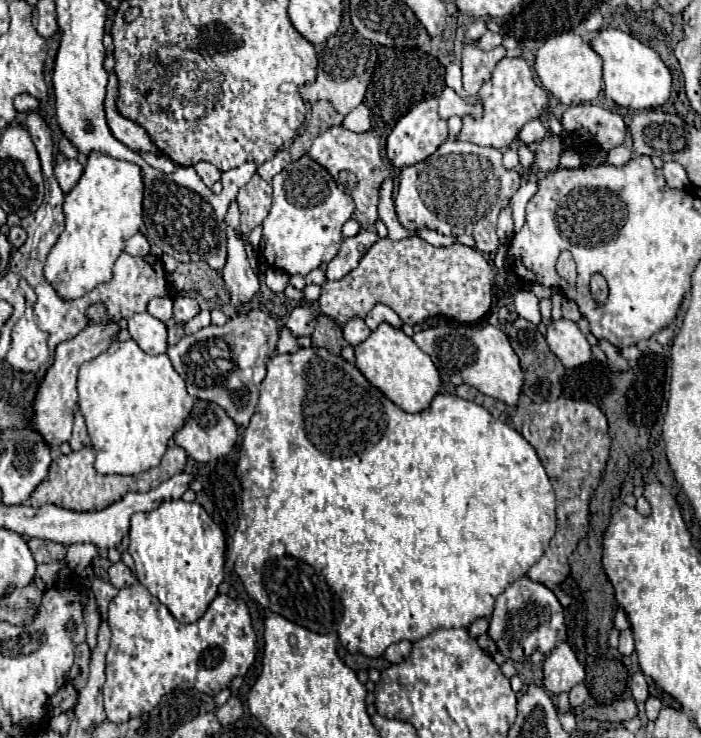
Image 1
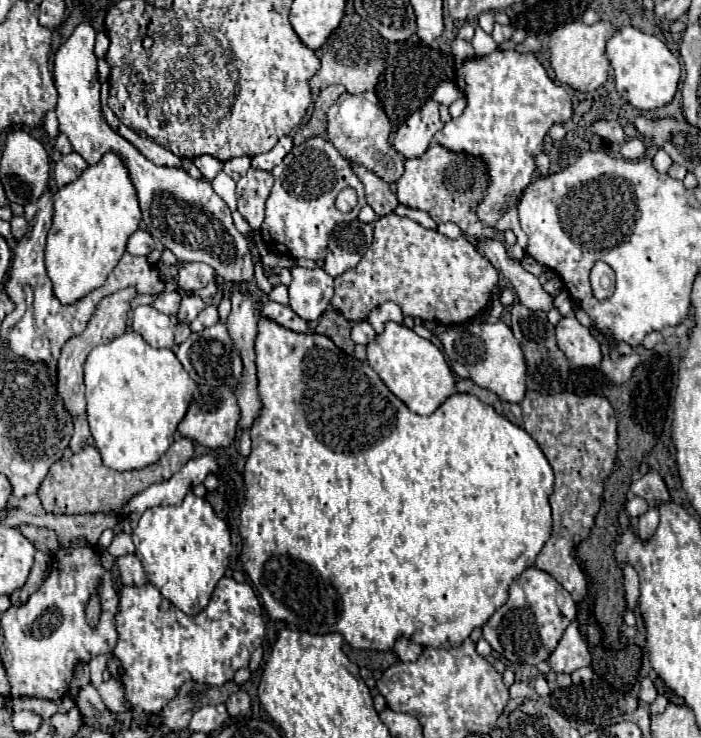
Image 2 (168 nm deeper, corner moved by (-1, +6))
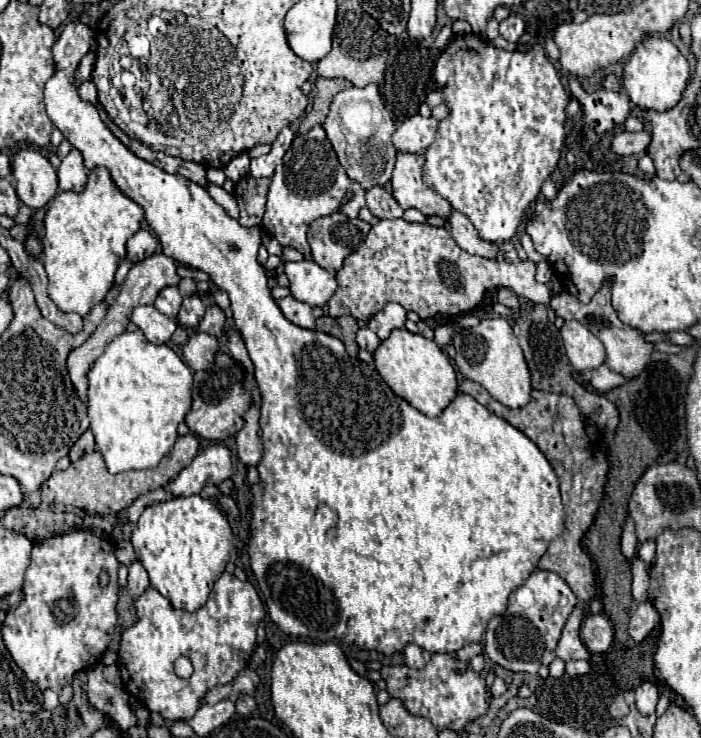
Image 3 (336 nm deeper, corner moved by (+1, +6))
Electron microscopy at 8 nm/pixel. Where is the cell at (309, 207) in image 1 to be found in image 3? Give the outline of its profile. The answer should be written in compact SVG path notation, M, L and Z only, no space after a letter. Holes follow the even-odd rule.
M313 126L305 134L297 134L291 148L283 156L283 166L275 170L267 194L267 210L263 216L263 230L277 238L281 246L291 246L303 252L311 252L307 246L307 228L313 220L341 212L349 220L358 217L359 210L365 206L365 190L349 180L347 172L337 160L337 154L331 142L325 136L323 126ZM345 194L353 194L351 200L345 200Z

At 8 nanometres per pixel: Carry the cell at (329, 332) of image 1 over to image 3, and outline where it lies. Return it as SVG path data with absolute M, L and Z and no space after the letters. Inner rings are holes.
M321 316L321 318L317 318L317 330L343 340L343 344L347 346L347 352L351 354L351 358L357 358L359 346L355 342L355 334L359 330L359 324L353 316L341 316L341 318Z

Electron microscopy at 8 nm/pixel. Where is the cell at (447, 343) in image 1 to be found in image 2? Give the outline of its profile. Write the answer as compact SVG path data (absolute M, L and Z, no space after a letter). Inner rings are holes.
M463 322L463 324L455 324L439 334L431 334L427 328L423 326L415 326L413 328L419 336L431 340L431 336L435 336L441 346L443 346L443 354L451 360L451 362L461 362L469 374L471 380L481 386L487 388L491 392L495 392L501 400L507 402L521 402L525 396L525 358L523 358L523 350L519 346L519 342L515 340L511 328L505 322Z

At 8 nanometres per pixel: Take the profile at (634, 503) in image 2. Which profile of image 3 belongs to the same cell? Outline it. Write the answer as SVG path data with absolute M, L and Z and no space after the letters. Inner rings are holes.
M627 518L625 526L623 526L623 536L621 536L621 552L627 560L633 558L637 550L637 536L635 536L635 524L631 518Z

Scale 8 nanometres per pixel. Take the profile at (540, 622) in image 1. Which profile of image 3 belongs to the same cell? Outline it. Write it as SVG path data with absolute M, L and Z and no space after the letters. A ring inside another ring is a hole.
M535 570L527 582L509 596L505 614L489 622L485 634L485 654L505 670L537 674L539 666L547 666L557 658L555 648L575 604L577 598L561 576L555 572Z

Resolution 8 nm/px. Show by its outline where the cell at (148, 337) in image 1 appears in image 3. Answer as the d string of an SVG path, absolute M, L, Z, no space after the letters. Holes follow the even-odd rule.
M137 306L133 310L131 322L135 322L141 328L141 332L147 336L147 340L153 344L169 342L171 334L177 328L177 324L169 320L165 314L161 314L155 306Z

